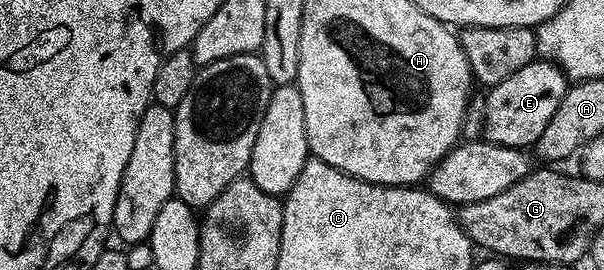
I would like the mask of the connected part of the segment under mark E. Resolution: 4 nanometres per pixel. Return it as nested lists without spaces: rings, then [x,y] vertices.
[[[536,61],[517,69],[513,77],[505,77],[495,87],[486,92],[484,109],[483,135],[486,142],[517,147],[534,148],[535,142],[545,133],[545,125],[557,113],[557,105],[561,105],[561,97],[565,97],[569,80],[556,63]]]

